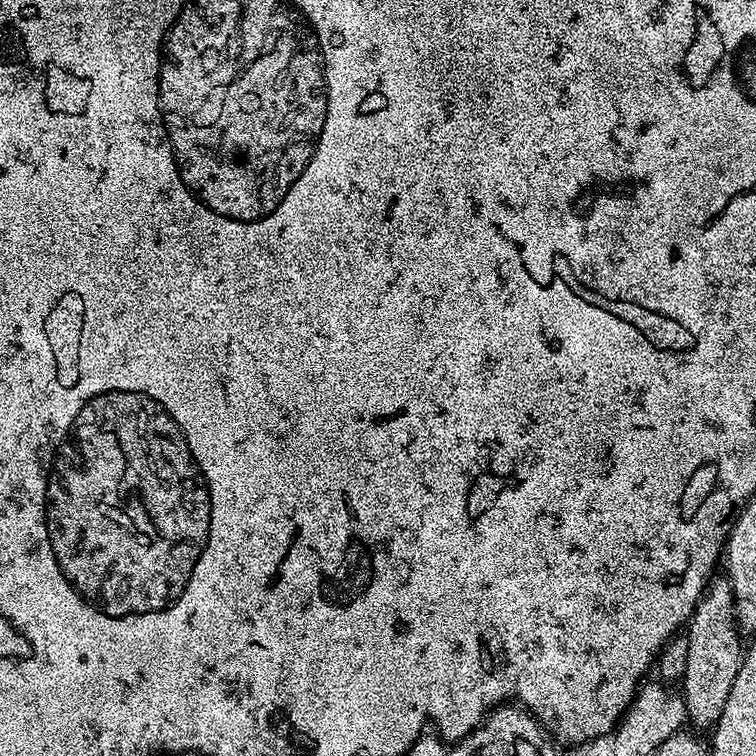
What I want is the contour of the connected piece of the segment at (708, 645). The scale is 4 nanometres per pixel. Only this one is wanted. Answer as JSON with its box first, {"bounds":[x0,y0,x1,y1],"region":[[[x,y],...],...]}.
{"bounds":[682,578,742,729],"region":[[[727,578],[713,579],[704,589],[704,595],[696,603],[692,617],[687,622],[686,635],[689,638],[689,653],[682,677],[682,695],[688,711],[687,723],[696,728],[711,729],[726,706],[726,698],[730,698],[730,690],[734,686],[734,678],[742,659],[732,587]]]}

